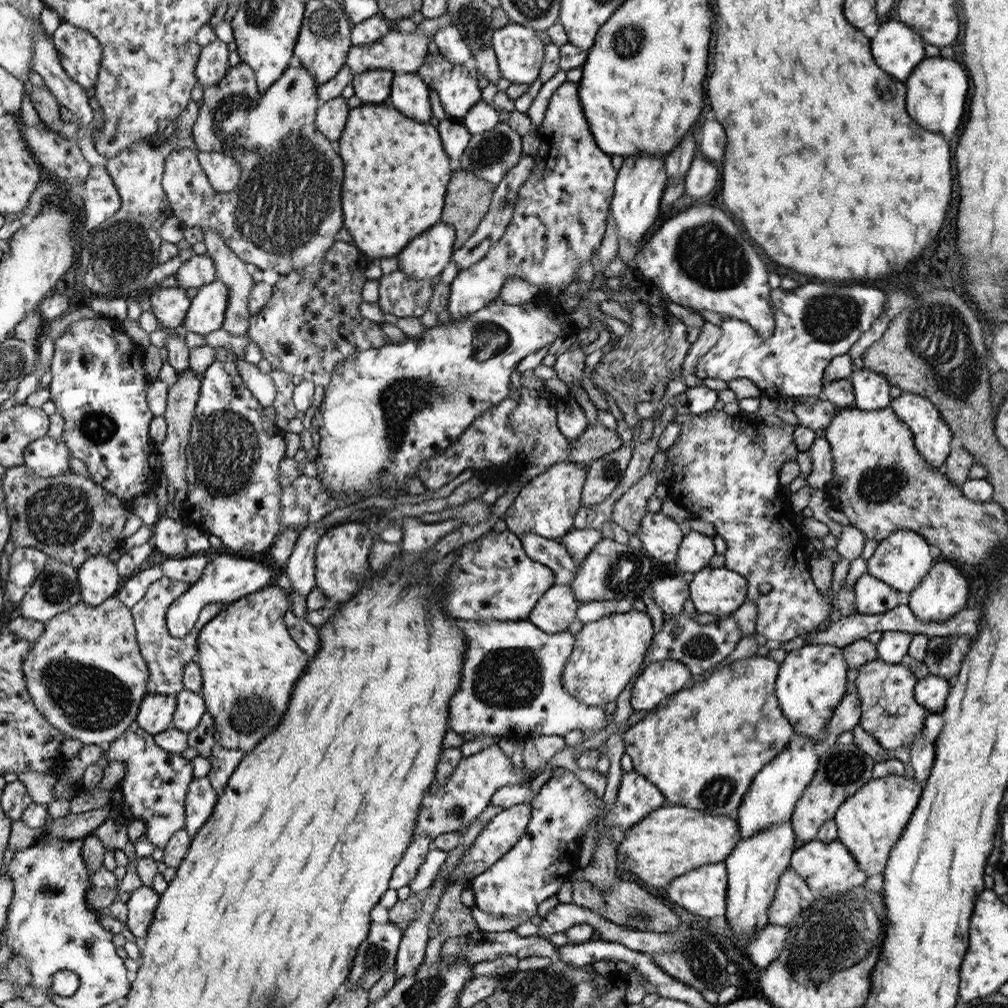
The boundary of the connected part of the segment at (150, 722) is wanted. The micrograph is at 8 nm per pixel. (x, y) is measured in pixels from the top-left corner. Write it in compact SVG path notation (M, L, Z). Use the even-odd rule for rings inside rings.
M151 694L142 701L141 712L137 718L138 726L150 734L160 734L172 727L176 710L177 699L174 695Z

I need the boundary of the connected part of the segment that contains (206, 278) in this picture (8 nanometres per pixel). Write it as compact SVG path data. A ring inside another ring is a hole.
M193 254L175 273L180 289L200 288L216 280L214 261L207 255Z

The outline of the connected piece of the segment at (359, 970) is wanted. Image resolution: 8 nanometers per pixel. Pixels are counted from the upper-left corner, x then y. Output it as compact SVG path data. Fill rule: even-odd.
M372 922L368 938L358 947L350 974L342 990L357 984L364 990L372 988L390 968L395 966L403 931L395 924Z

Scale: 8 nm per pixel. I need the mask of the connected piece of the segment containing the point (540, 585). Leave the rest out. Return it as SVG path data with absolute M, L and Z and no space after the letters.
M490 529L479 539L466 543L455 550L460 553L452 564L451 574L448 579L440 584L443 592L443 605L445 612L455 619L468 621L490 622L491 620L527 620L529 614L536 608L538 601L556 582L554 571L544 563L534 562L525 553L524 546L517 534L508 530L496 532Z

